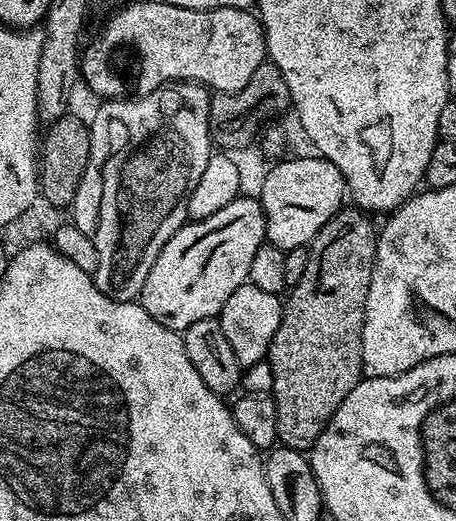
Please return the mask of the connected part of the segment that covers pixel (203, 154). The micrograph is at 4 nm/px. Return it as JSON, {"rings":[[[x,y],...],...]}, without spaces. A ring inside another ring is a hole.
{"rings":[[[171,82],[150,92],[146,96],[127,98],[124,100],[107,100],[99,103],[98,113],[94,120],[89,121],[90,125],[90,168],[102,168],[98,172],[98,184],[102,187],[102,197],[98,200],[98,225],[92,228],[94,245],[96,246],[96,258],[98,265],[92,273],[94,284],[101,292],[108,294],[113,300],[137,301],[142,295],[144,278],[148,278],[148,270],[152,270],[152,262],[164,250],[164,242],[176,234],[183,224],[187,223],[188,198],[192,190],[196,190],[196,182],[200,182],[200,174],[204,174],[204,166],[208,166],[212,155],[212,141],[210,139],[210,98],[211,93],[203,86],[193,82]]]}

